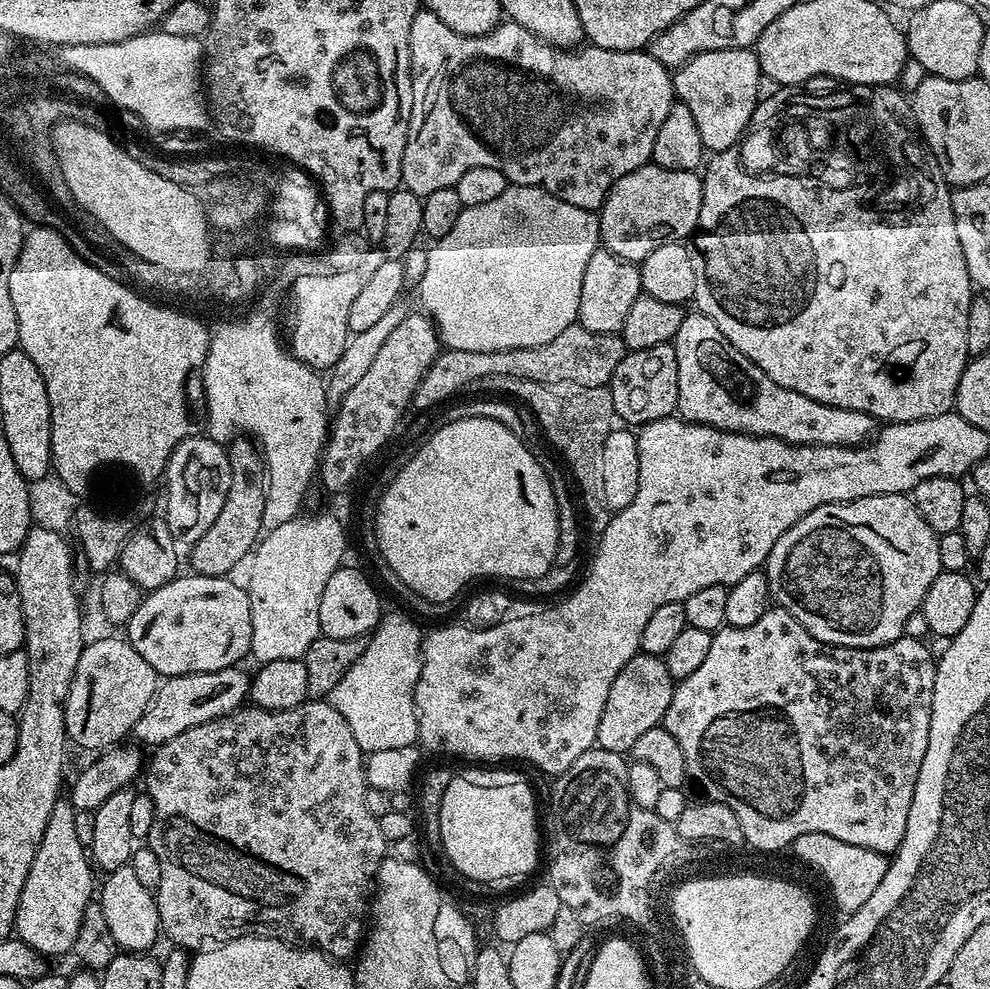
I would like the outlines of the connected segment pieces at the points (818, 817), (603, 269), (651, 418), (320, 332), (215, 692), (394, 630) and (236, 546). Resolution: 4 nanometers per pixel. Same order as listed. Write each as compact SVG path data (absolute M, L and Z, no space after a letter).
M772 606L751 626L725 626L712 633L710 651L702 661L702 666L698 666L690 678L679 681L673 687L672 701L664 715L662 727L674 734L674 739L682 749L688 780L696 783L707 799L722 802L722 806L730 806L730 810L734 810L734 818L738 818L744 839L752 848L776 852L779 848L787 849L802 834L817 832L830 834L830 838L838 838L842 842L850 842L850 846L892 854L899 848L906 834L906 818L910 818L910 802L914 798L918 770L922 770L922 758L926 758L930 738L937 657L934 652L932 656L926 645L924 640L915 640L906 635L877 648L843 648L824 644L810 635L785 608Z
M598 250L586 262L586 274L582 274L582 294L578 302L576 319L583 328L598 334L616 334L634 306L634 298L642 295L640 287L640 269L631 260L618 258L607 250Z
M675 343L650 346L647 350L625 351L622 362L608 381L614 410L625 425L643 426L673 415L678 406L678 354Z
M369 246L361 261L350 270L333 275L298 278L290 289L292 312L296 315L296 325L292 328L291 354L312 369L331 370L338 358L342 358L342 350L346 350L348 345L348 319L354 298L358 298L362 286L370 283L370 277L388 259L388 251L383 246Z
M233 666L213 672L167 677L157 687L156 697L150 702L150 706L146 706L142 718L138 718L133 726L131 739L136 739L137 741L133 741L140 746L159 746L170 742L170 738L178 738L182 730L202 726L202 722L210 722L214 718L235 712L250 696L250 676L242 669L243 667Z
M385 611L381 615L380 621L376 623L375 628L372 629L368 636L369 646L365 652L353 665L349 666L346 674L343 674L342 680L334 686L330 702L334 706L334 710L338 710L338 714L342 714L342 718L346 718L346 726L350 726L350 734L354 734L354 742L358 742L361 752L367 754L370 752L377 752L378 750L398 750L398 746L410 746L416 744L420 731L418 730L418 718L416 717L416 683L420 677L420 651L424 648L425 633L420 632L420 628L415 624L413 617L407 611L402 612L388 612Z
M237 438L227 445L230 462L230 490L226 494L226 502L222 502L222 510L218 510L218 518L190 546L192 552L193 573L201 576L228 576L231 568L247 561L262 536L263 508L266 506L266 469L261 449L251 439Z

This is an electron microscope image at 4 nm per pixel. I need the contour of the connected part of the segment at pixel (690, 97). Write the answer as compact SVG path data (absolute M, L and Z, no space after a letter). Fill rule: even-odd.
M752 48L710 50L690 58L690 62L675 69L672 89L676 91L676 100L685 104L690 114L694 114L694 122L698 125L698 135L701 136L705 149L709 153L715 154L727 148L735 148L740 143L744 133L748 131L748 123L760 100L758 86L761 75L760 63Z

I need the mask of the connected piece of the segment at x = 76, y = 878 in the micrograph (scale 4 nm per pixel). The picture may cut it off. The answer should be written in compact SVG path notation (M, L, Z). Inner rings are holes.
M67 799L56 801L54 810L50 810L50 822L46 822L46 834L42 834L42 842L38 842L38 854L34 854L34 862L30 866L30 874L26 874L26 882L22 886L22 898L16 911L15 939L26 942L34 950L44 956L55 958L73 951L78 938L78 930L82 926L82 914L88 904L94 900L94 884L92 888L93 865L90 863L86 845L78 842L78 833L74 826L77 809Z

